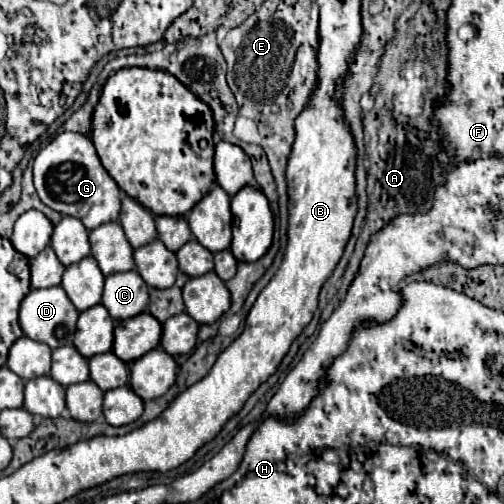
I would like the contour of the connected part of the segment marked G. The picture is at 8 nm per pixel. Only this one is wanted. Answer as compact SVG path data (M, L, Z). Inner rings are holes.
M62 132L38 152L34 160L34 188L48 208L78 218L86 230L118 220L122 190L104 170L92 140L78 132Z

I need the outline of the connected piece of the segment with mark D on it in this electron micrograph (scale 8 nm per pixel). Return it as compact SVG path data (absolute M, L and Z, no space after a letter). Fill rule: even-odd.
M52 286L46 290L30 290L30 294L20 304L20 328L24 336L48 344L50 348L72 344L76 334L76 320L78 320L78 310L72 306L62 286Z

